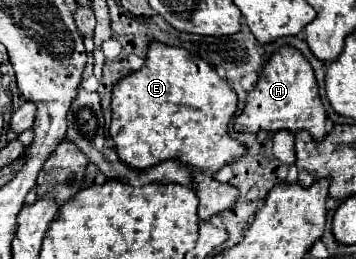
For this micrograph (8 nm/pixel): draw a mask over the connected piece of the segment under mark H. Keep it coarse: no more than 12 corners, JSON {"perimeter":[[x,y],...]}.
{"perimeter":[[283,46],[235,120],[243,132],[325,136],[309,60]]}

